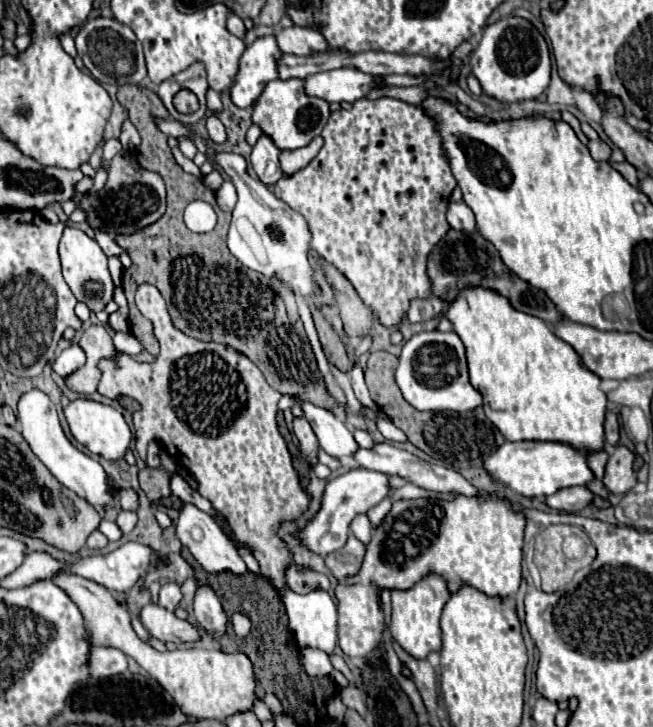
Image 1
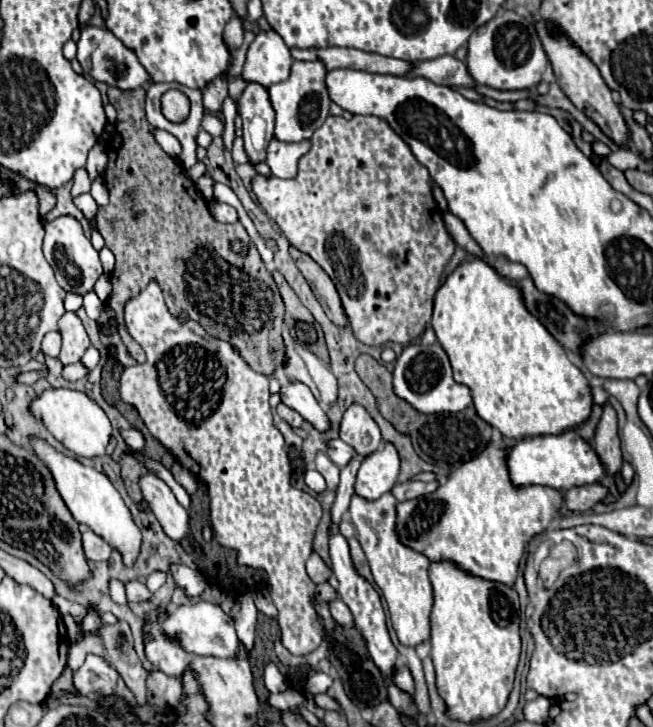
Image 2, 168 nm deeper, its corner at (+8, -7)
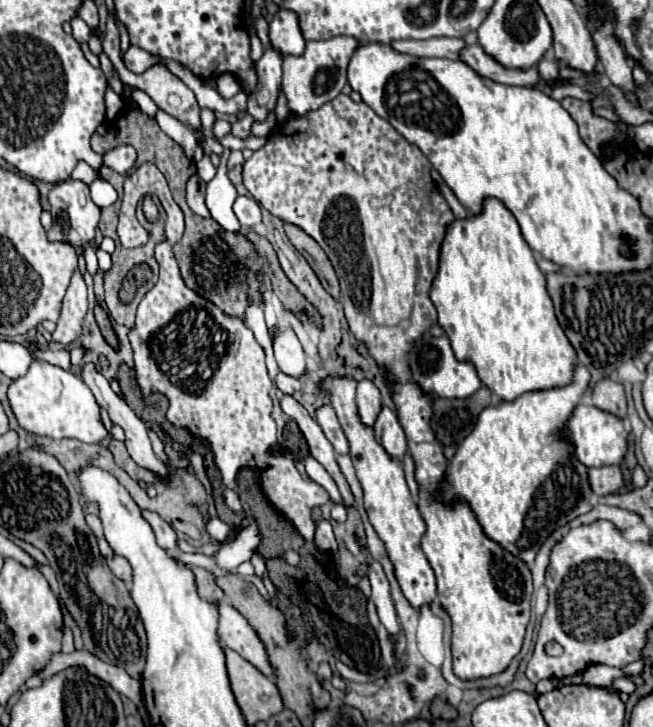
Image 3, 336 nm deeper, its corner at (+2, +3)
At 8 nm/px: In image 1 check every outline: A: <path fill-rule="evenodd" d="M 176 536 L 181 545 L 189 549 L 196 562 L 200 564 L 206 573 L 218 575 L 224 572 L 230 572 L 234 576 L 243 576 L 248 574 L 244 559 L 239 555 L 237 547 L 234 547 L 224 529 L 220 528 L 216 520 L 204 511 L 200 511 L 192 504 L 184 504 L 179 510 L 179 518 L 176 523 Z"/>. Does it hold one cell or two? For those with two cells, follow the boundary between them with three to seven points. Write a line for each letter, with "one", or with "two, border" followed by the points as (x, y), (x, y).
A: one

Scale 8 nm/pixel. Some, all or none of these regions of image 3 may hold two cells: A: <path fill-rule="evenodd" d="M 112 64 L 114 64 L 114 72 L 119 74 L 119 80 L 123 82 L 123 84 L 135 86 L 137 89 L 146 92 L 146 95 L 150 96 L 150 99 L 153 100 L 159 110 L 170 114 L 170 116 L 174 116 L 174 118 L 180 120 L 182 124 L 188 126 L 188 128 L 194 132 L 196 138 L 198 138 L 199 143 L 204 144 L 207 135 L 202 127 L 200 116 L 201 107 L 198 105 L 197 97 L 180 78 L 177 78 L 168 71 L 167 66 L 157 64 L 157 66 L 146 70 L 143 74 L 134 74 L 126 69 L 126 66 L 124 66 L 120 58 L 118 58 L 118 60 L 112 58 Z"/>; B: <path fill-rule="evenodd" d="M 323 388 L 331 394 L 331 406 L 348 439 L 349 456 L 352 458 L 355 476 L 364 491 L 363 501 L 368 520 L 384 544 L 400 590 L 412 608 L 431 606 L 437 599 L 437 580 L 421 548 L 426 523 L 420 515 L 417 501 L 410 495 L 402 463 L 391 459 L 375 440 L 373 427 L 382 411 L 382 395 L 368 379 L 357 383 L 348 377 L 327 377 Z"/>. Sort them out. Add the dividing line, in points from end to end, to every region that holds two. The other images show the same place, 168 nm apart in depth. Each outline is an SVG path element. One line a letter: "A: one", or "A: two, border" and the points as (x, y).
A: one
B: two, border (357, 383), (354, 395), (357, 415), (361, 423), (372, 428)

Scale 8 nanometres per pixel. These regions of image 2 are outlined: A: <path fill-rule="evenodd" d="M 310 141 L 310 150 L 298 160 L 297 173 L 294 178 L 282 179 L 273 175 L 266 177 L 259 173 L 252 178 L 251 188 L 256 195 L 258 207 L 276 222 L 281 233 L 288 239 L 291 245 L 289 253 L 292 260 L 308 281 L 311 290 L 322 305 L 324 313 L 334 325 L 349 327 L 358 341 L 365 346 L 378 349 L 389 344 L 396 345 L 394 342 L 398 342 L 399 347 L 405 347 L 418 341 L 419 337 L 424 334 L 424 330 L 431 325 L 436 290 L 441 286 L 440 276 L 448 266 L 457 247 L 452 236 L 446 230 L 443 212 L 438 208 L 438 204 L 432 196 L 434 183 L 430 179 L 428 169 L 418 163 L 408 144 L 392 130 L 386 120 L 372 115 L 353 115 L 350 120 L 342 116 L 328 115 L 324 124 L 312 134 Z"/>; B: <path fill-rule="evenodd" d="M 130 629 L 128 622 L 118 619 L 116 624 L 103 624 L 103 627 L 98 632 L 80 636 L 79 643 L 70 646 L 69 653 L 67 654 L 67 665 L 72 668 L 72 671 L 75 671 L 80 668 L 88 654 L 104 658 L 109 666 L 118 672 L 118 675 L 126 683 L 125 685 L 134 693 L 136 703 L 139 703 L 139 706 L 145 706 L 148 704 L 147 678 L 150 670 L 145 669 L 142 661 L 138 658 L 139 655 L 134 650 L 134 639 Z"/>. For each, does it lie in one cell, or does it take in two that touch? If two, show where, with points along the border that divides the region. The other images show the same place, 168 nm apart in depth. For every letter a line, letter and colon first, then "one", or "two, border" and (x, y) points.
A: two, border (291, 246), (293, 245), (304, 251), (331, 280), (339, 296), (349, 326)
B: one

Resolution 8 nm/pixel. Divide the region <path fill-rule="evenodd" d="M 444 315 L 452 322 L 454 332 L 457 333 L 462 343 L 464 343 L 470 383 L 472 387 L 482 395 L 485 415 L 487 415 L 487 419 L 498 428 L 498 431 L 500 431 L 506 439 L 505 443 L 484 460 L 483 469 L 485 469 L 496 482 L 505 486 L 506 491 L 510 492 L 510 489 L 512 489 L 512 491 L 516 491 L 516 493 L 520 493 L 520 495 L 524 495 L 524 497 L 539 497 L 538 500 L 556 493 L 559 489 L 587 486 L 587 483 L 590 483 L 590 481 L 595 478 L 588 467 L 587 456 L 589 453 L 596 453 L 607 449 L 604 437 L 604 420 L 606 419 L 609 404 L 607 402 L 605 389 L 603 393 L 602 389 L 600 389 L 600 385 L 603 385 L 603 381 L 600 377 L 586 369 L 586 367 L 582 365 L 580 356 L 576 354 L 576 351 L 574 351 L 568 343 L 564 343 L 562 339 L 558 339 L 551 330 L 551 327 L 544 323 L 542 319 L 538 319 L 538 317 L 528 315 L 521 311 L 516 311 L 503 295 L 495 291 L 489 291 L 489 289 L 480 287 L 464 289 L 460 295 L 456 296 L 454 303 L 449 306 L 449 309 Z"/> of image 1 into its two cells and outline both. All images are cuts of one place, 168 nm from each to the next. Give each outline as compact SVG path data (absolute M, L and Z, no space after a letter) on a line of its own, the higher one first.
M480 287L464 289L460 295L456 296L454 303L449 306L449 309L444 315L452 322L454 332L457 333L458 337L462 340L462 343L464 343L470 383L472 387L482 395L485 415L487 415L487 419L498 428L498 431L502 433L502 436L504 436L506 441L551 441L569 445L572 449L585 452L587 455L589 455L589 453L596 453L607 449L604 437L604 420L606 419L606 412L609 408L609 404L607 402L605 389L603 390L603 393L602 389L600 389L600 385L603 385L603 381L598 375L595 375L595 373L592 373L592 371L589 371L582 365L580 356L576 354L576 351L574 351L568 343L564 343L562 339L558 339L551 330L551 327L544 323L542 319L538 319L538 317L528 315L521 311L516 311L503 295Z
M505 441L492 455L484 460L483 469L491 477L505 486L506 491L516 491L524 497L539 497L556 493L567 487L587 486L595 477L587 464L587 454L576 451L562 443L551 441Z

